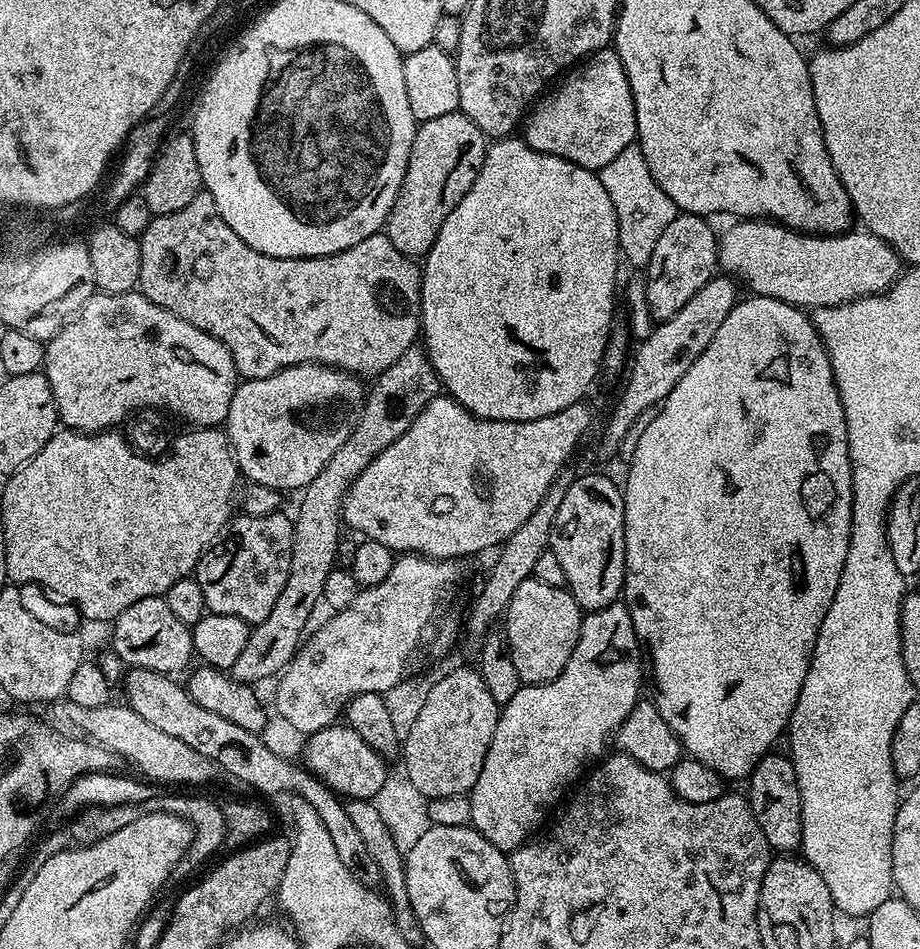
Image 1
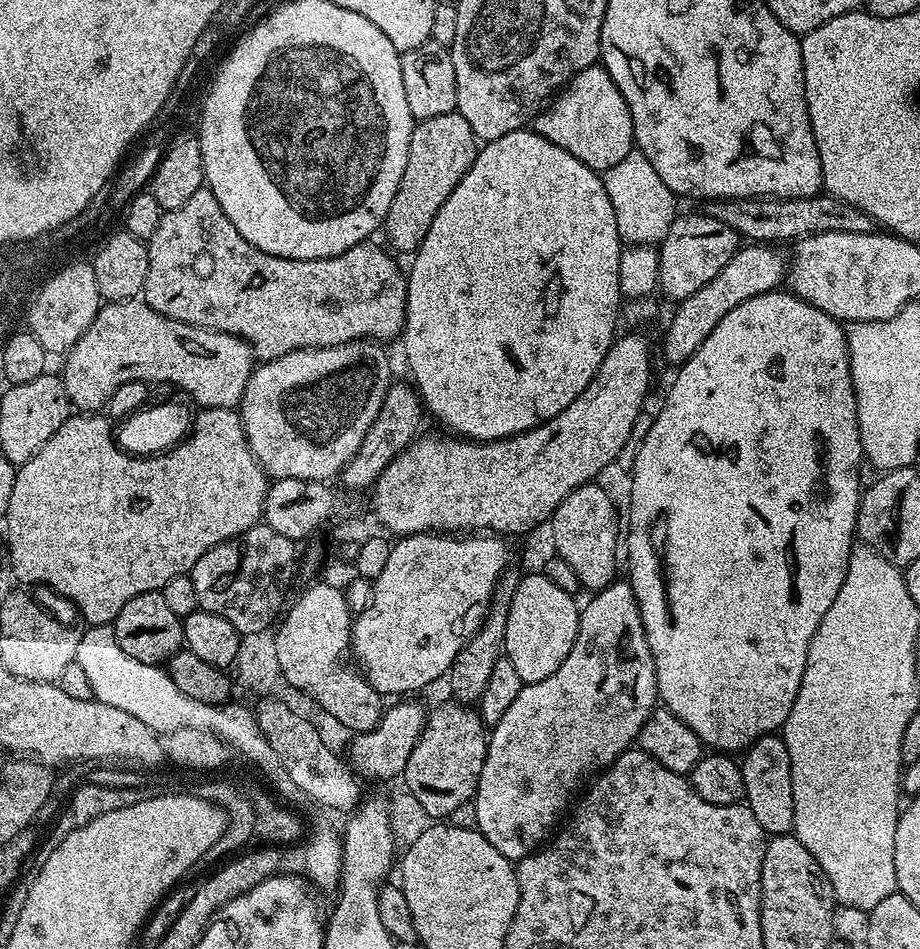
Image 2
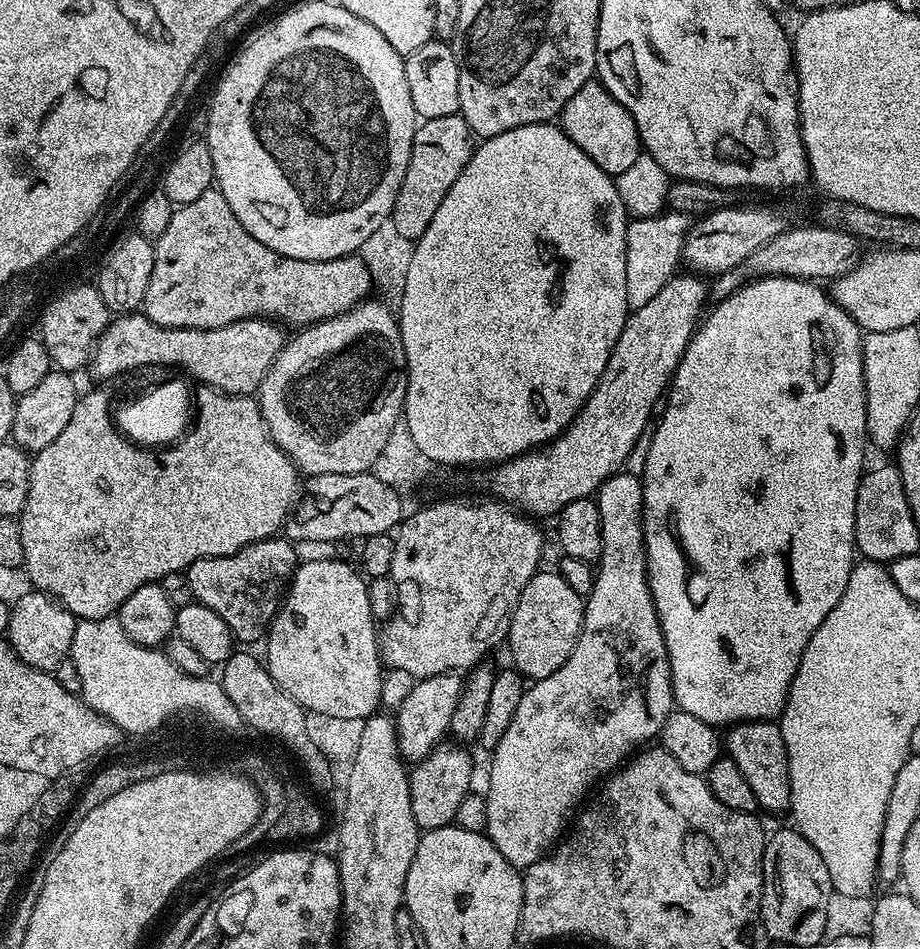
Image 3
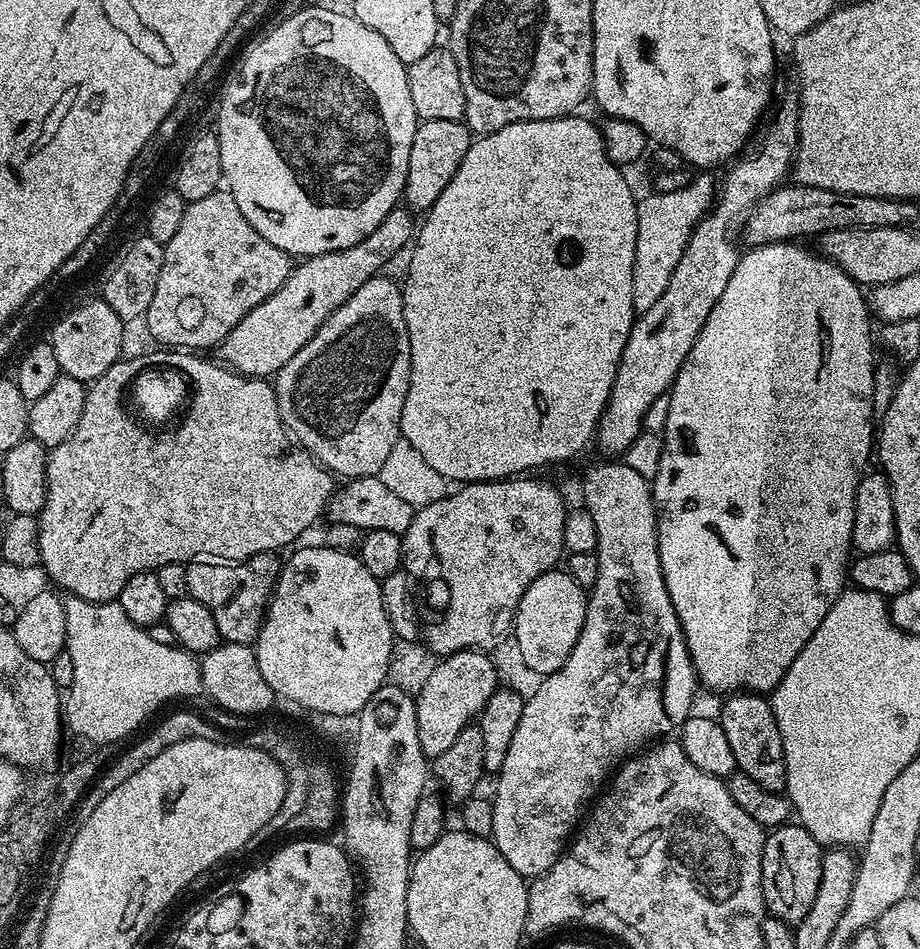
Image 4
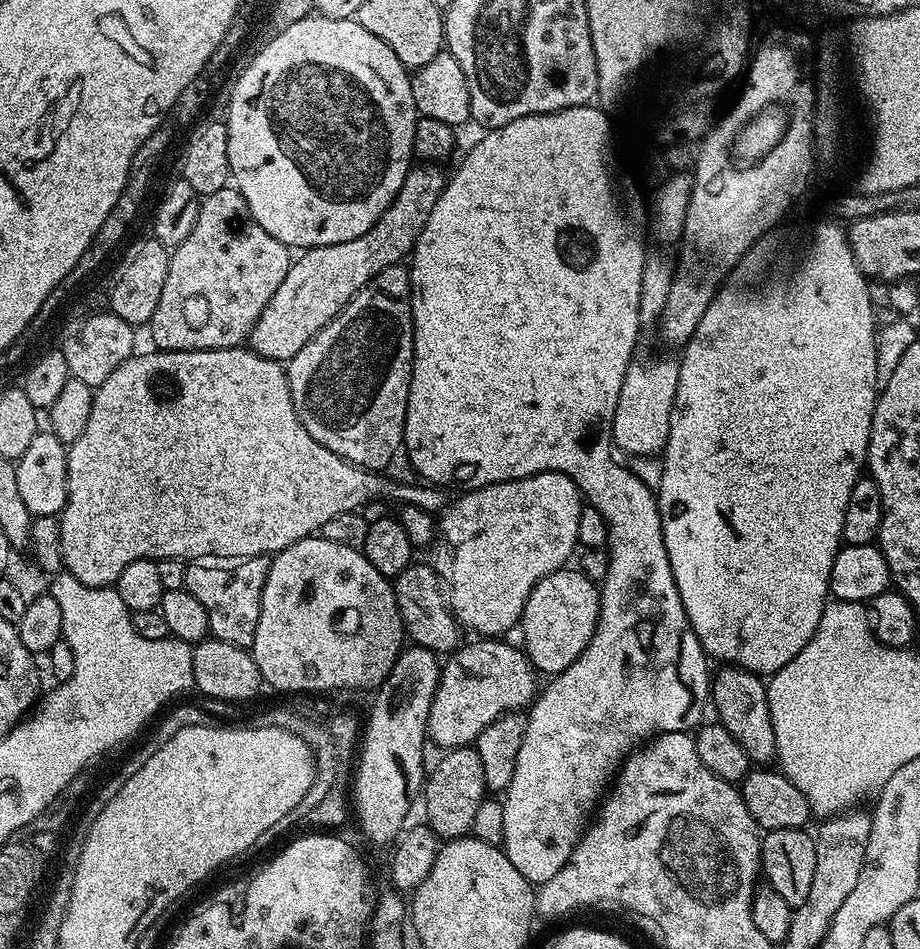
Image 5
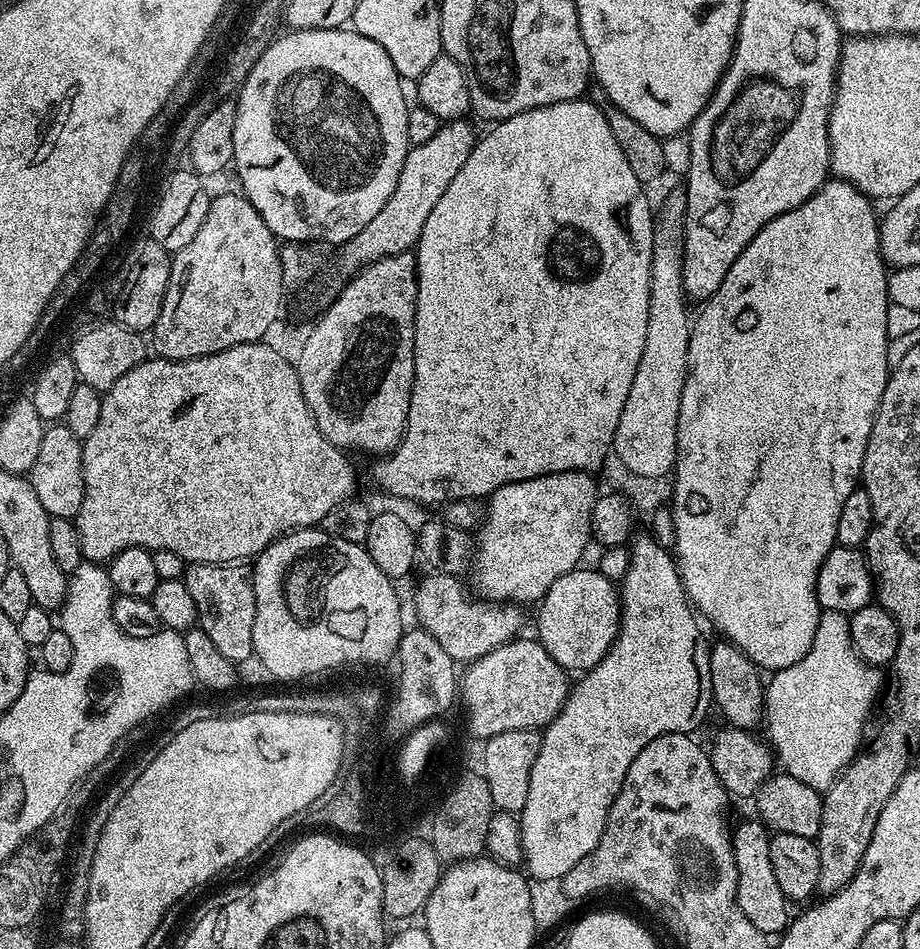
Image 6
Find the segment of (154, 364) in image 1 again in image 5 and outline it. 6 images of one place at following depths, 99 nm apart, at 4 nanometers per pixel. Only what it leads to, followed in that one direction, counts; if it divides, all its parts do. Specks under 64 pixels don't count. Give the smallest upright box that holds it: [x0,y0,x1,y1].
[252,166,446,362]

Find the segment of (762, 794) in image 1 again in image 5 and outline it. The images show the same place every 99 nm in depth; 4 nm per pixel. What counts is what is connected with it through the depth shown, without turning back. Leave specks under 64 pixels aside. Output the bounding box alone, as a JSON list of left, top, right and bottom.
[710,666,776,766]

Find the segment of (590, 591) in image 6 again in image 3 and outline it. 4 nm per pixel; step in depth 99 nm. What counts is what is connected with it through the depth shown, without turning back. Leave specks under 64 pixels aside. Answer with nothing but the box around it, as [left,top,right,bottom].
[506,571,585,682]

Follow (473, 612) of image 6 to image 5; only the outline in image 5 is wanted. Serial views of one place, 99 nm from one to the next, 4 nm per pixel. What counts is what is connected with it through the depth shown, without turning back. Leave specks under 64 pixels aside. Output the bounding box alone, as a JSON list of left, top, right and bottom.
[394,562,462,654]

